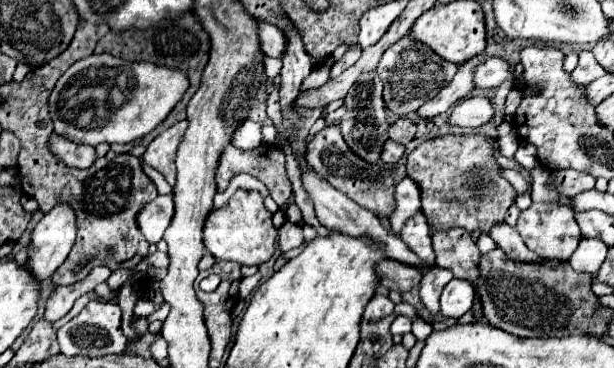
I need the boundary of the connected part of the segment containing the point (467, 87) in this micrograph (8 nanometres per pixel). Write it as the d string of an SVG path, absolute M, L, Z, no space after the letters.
M485 53L461 63L453 81L447 87L443 87L443 91L439 91L439 95L435 95L429 103L425 103L417 113L421 117L433 117L433 115L445 113L449 107L463 101L475 89L473 75L475 75L475 69L479 67L479 63L483 63L483 61L487 61Z

